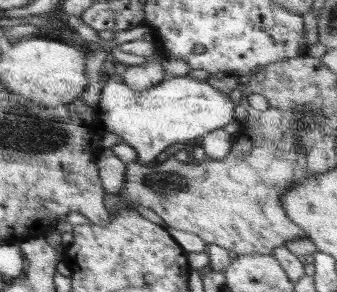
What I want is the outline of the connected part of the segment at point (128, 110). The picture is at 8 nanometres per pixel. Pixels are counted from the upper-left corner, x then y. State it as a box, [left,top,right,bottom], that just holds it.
[98,74,240,165]

